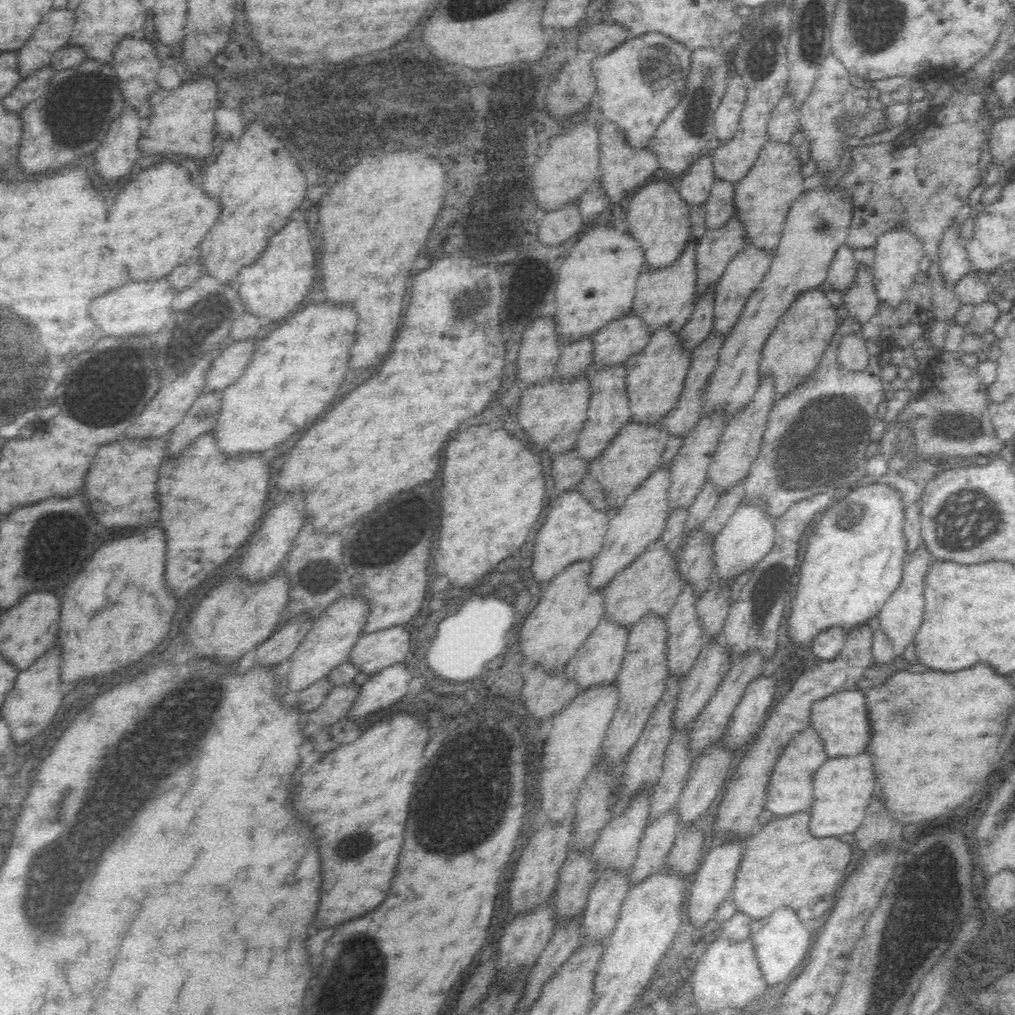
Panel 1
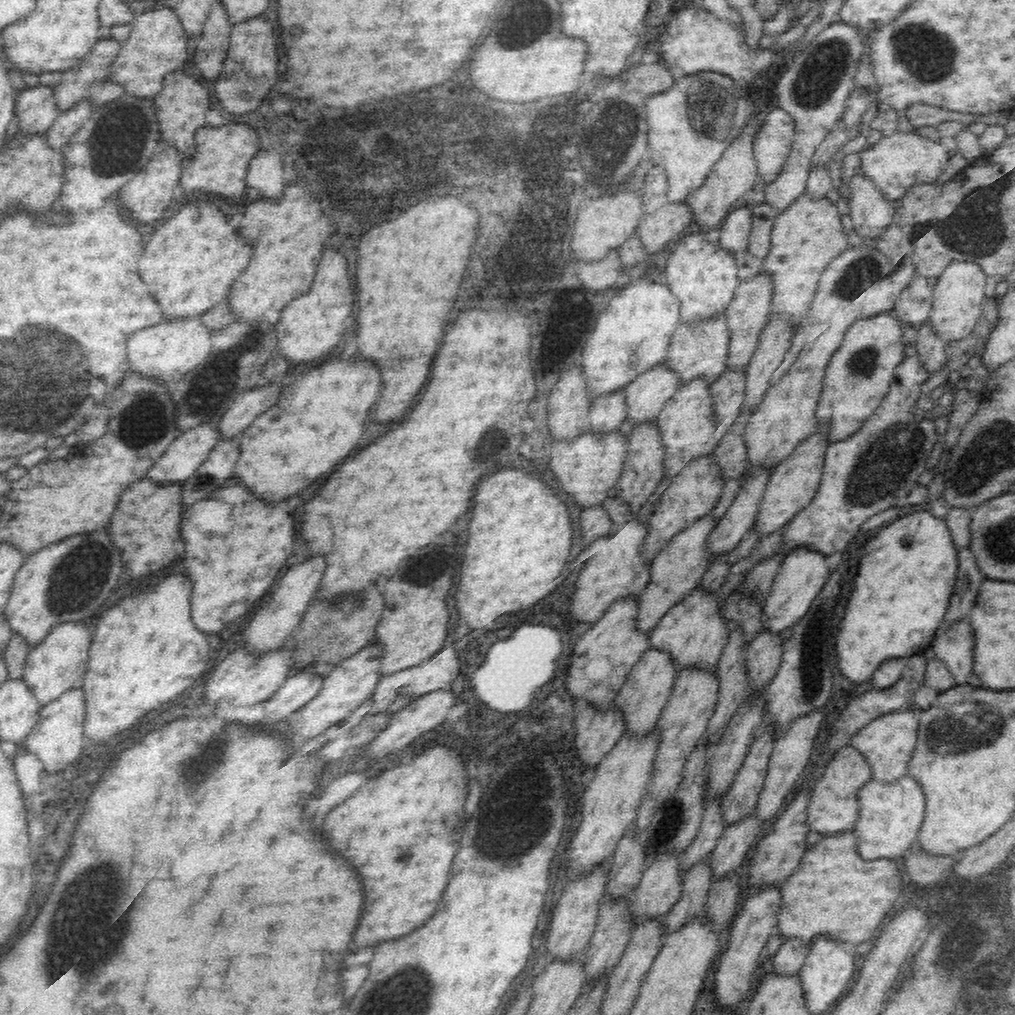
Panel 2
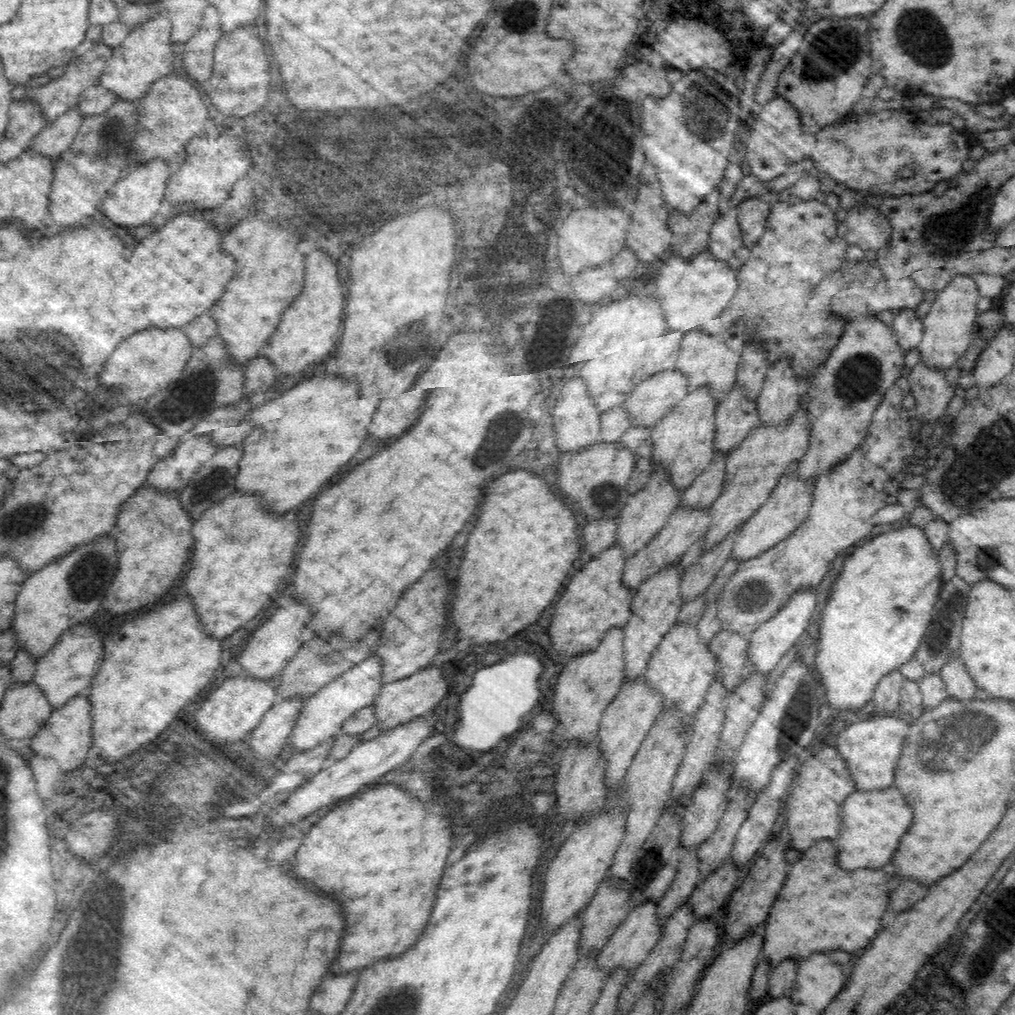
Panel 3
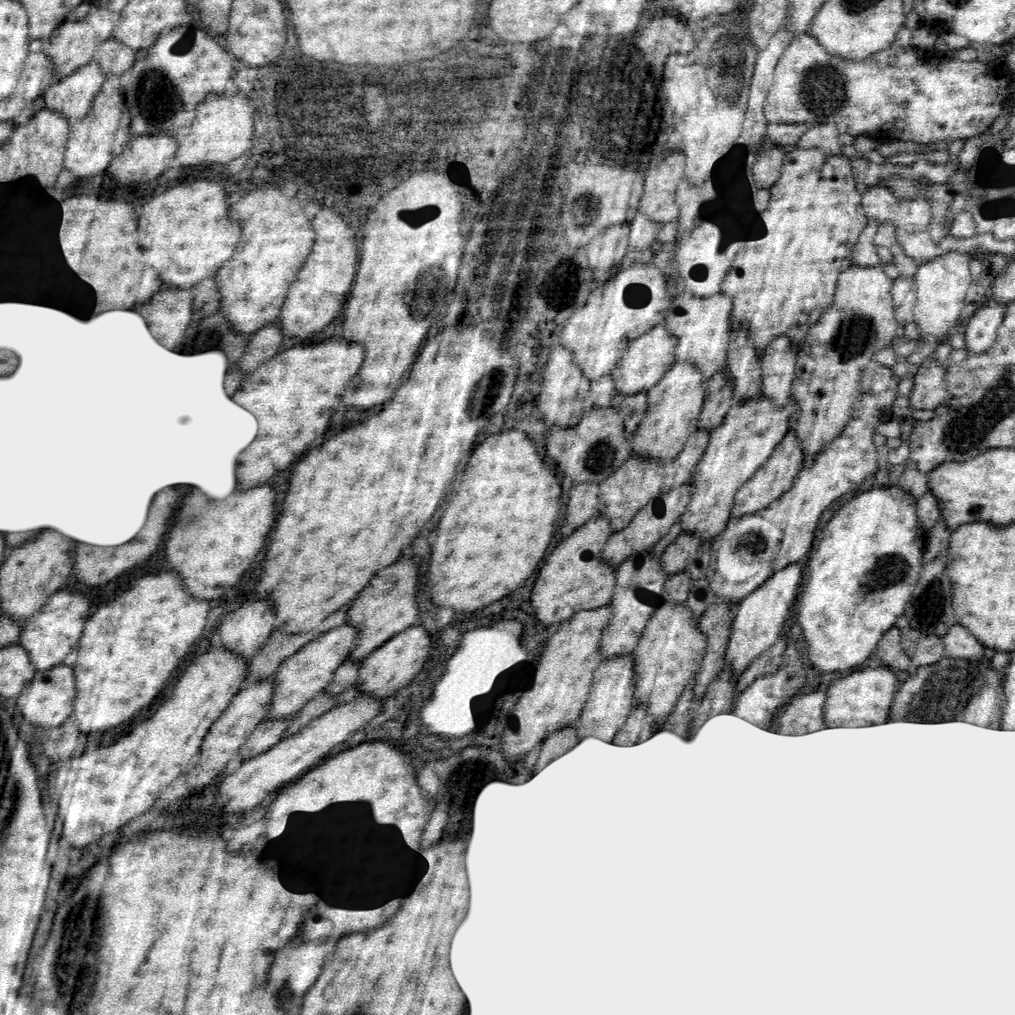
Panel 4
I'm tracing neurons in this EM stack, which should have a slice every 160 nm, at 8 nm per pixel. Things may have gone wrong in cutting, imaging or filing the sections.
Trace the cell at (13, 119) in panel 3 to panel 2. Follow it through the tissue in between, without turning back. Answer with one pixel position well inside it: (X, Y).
(36, 107)

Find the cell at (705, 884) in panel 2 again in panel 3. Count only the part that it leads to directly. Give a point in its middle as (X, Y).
(666, 955)

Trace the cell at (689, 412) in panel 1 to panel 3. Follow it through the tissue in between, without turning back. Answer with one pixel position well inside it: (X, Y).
(707, 489)

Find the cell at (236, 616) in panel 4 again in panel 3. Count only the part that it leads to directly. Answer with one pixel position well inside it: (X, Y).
(273, 646)

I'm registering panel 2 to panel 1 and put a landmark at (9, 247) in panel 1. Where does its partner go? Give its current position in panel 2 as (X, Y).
(57, 265)

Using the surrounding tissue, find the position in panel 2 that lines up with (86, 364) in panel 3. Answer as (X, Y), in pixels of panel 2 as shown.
(85, 371)

